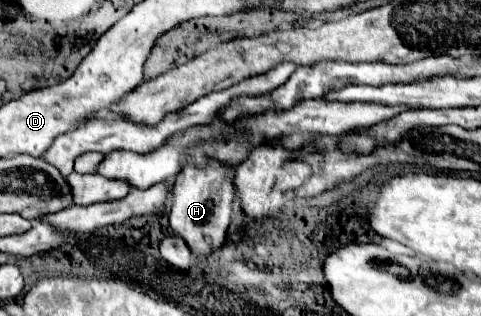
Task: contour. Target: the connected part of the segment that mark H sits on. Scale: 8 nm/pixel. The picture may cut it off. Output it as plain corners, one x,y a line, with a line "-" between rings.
210,164
208,168
186,166
176,176
172,194
174,194
174,204
170,210
170,226
174,234
184,238
190,252
198,258
208,258
210,252
220,250
226,242
226,230
230,224
230,212
234,204
232,170
220,164

